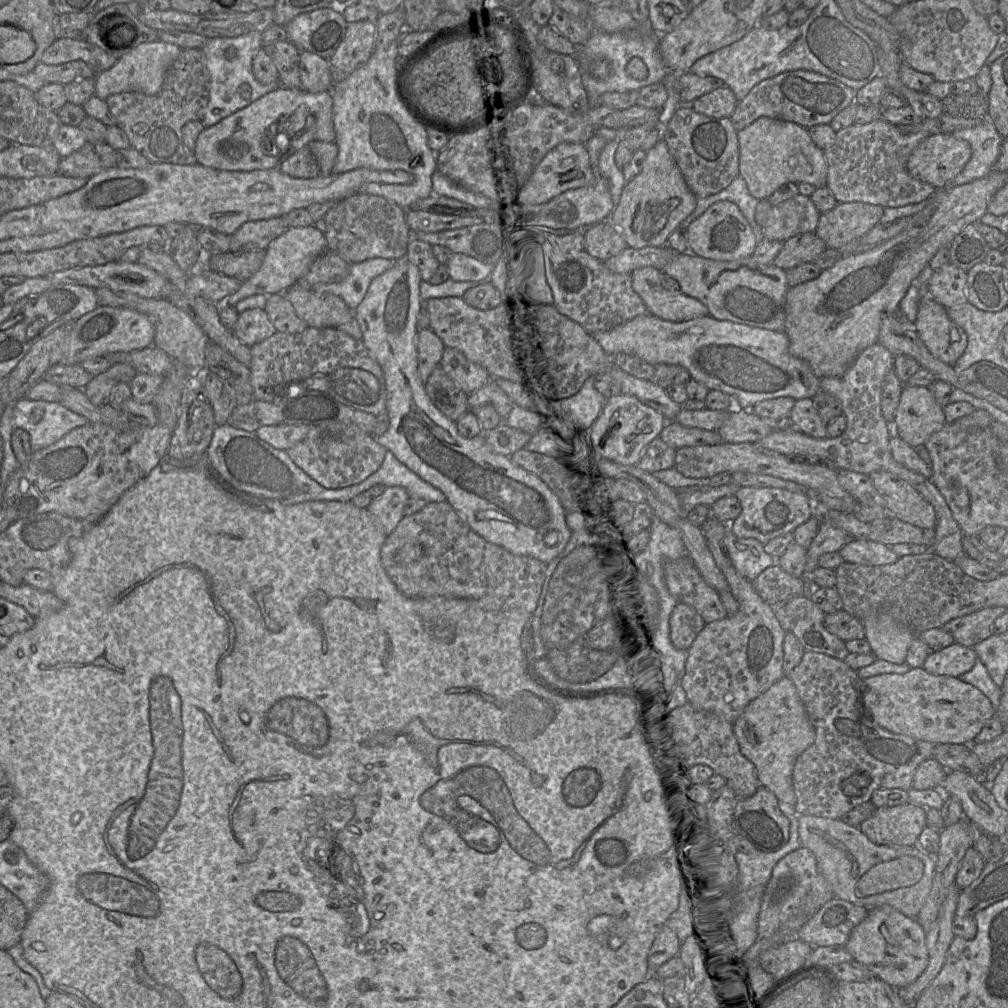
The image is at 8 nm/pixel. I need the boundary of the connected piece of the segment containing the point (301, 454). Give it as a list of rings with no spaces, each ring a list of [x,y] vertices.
[[[336,423],[319,428],[325,429],[312,429],[303,441],[286,452],[296,466],[322,487],[338,490],[357,485],[376,472],[383,463],[388,449],[356,425]]]

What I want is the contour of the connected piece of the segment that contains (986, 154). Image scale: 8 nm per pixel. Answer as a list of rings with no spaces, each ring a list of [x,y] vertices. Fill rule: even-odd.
[[[989,119],[975,127],[955,131],[952,135],[970,144],[971,158],[964,169],[940,189],[951,189],[989,174],[994,169],[1004,140]]]

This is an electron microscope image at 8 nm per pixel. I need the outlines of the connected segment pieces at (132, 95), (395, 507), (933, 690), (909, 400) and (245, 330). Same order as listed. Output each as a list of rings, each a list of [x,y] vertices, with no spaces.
[[[182,49],[179,57],[165,73],[160,90],[154,95],[139,92],[122,92],[110,95],[105,102],[117,125],[126,133],[131,147],[151,163],[171,163],[177,165],[193,165],[197,163],[194,152],[189,151],[183,142],[182,128],[192,120],[202,120],[209,101],[210,73],[201,49]]]
[[[399,486],[387,487],[366,510],[382,525],[388,536],[404,517],[405,503],[410,499],[407,491]]]
[[[911,668],[904,674],[880,674],[864,678],[862,701],[871,718],[881,727],[892,733],[928,741],[934,745],[971,744],[984,724],[997,714],[997,709],[976,687],[956,677],[928,673],[923,668]]]
[[[904,386],[896,408],[893,424],[895,433],[912,447],[924,446],[926,440],[946,424],[944,409],[940,406],[930,387]]]
[[[252,308],[239,314],[233,333],[246,346],[253,346],[276,333],[264,309]]]

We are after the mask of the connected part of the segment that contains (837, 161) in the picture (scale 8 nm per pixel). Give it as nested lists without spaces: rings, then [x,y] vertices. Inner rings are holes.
[[[881,118],[868,124],[853,124],[837,132],[836,141],[824,150],[828,176],[826,186],[838,203],[862,201],[882,207],[901,207],[907,204],[922,202],[931,197],[937,188],[932,184],[913,178],[906,169],[907,160],[912,151],[930,133],[902,133],[897,125]]]

